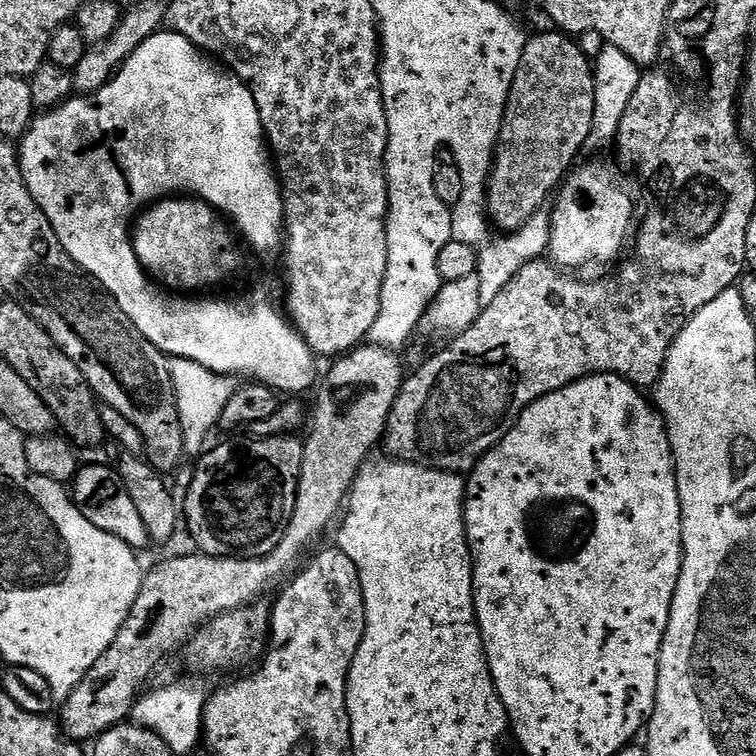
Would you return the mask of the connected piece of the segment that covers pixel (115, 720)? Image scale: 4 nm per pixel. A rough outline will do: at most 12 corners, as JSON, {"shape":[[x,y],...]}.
{"shape":[[371,342],[323,373],[282,542],[147,569],[60,720],[95,742],[192,633],[341,515],[406,379]]}

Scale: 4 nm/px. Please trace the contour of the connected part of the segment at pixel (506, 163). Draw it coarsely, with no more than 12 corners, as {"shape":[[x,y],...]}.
{"shape":[[529,35],[487,185],[519,232],[594,136],[593,61]]}

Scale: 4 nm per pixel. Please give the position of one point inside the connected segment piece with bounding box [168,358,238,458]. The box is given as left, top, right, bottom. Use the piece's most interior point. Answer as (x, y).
(201, 395)

